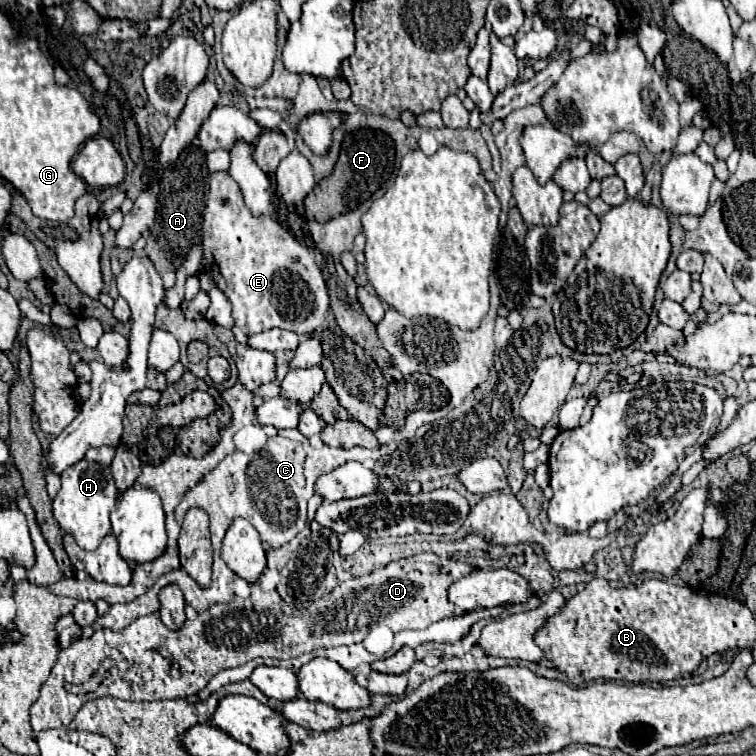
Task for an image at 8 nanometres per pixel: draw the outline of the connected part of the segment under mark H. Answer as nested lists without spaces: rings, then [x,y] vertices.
[[[83,458],[61,474],[61,490],[53,500],[53,514],[63,532],[71,534],[83,550],[95,550],[101,540],[111,534],[109,514],[115,508],[117,494],[119,490],[111,476],[111,468]]]

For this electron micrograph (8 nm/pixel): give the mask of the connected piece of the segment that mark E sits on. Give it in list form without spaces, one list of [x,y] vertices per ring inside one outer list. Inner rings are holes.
[[[215,172],[209,180],[203,216],[203,252],[205,270],[231,300],[233,320],[245,334],[269,328],[311,334],[323,324],[329,296],[313,250],[301,246],[271,216],[253,216],[245,206],[239,184],[229,172]]]

